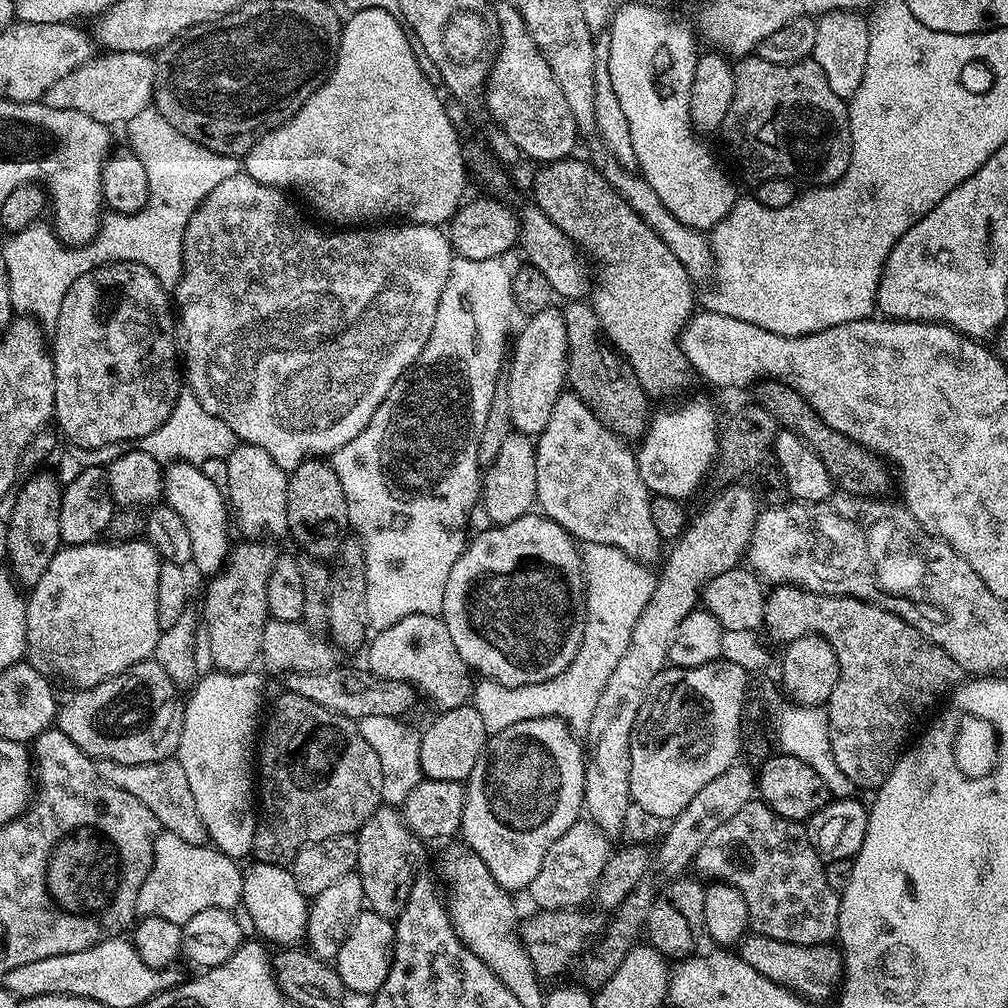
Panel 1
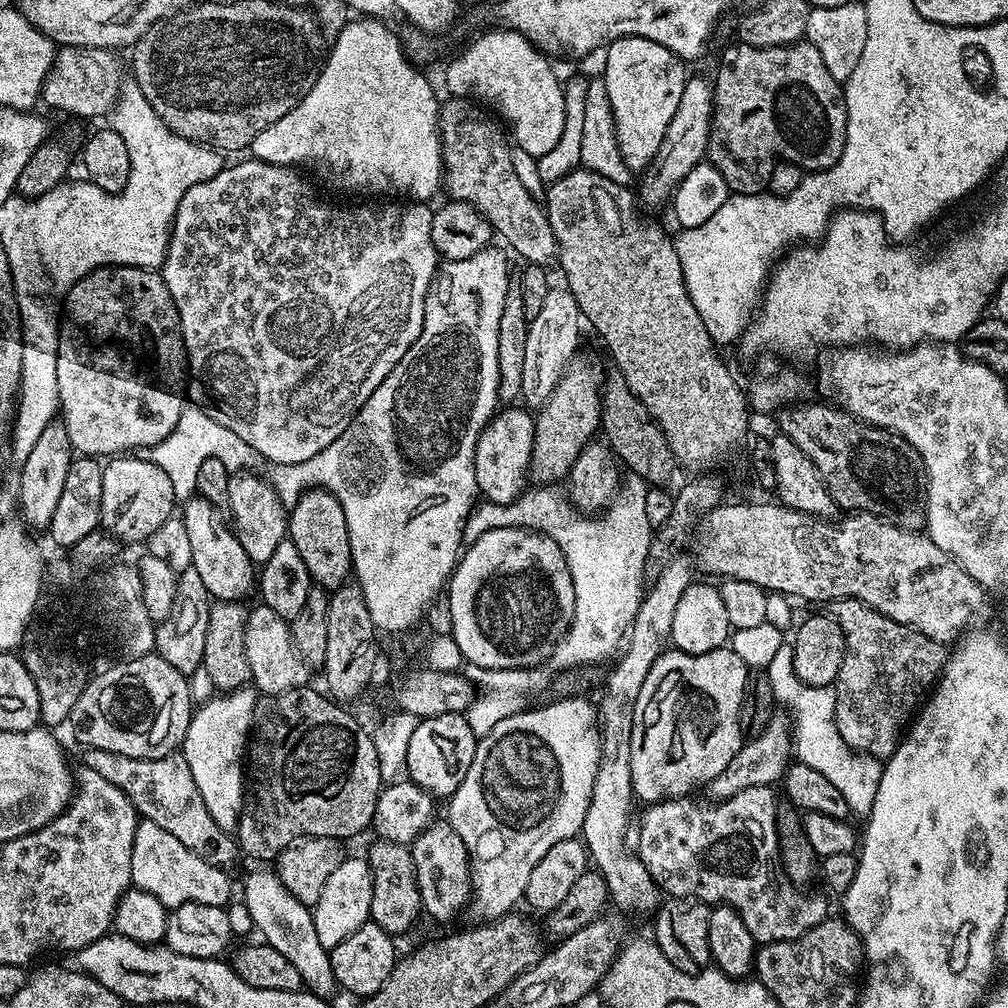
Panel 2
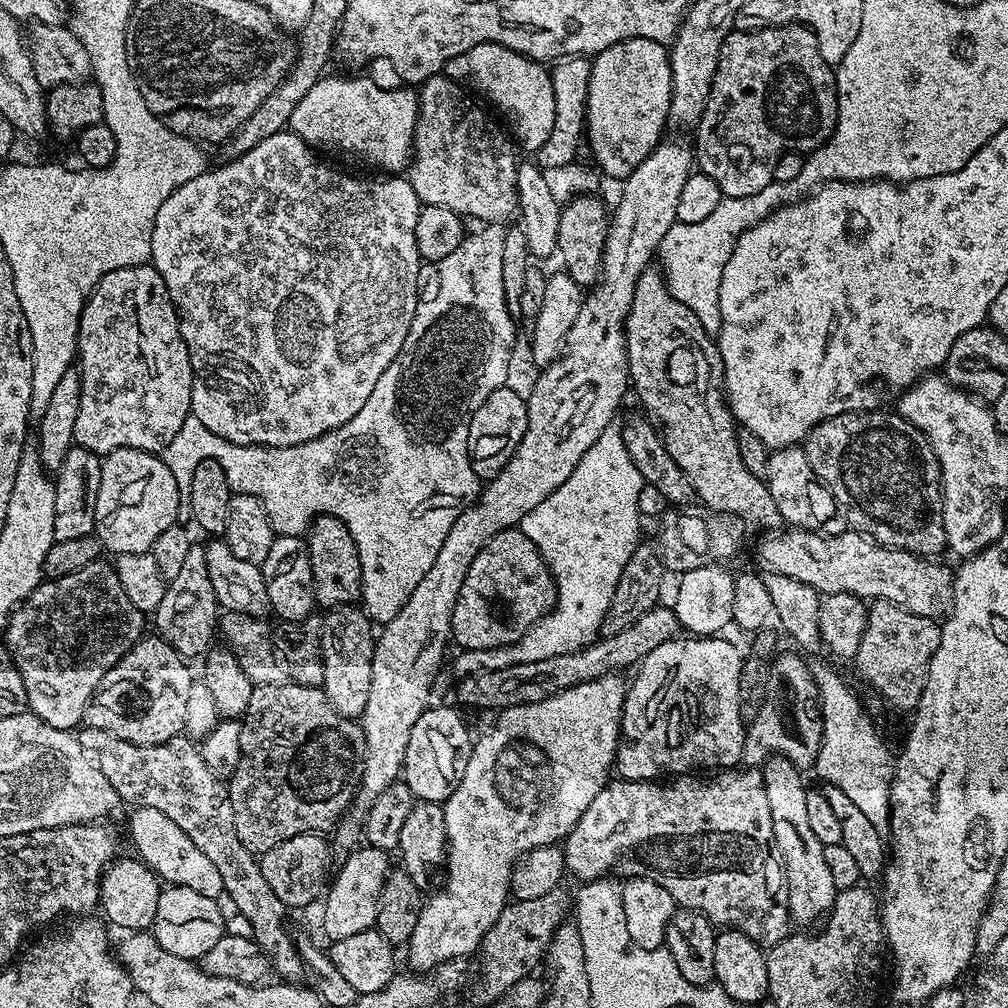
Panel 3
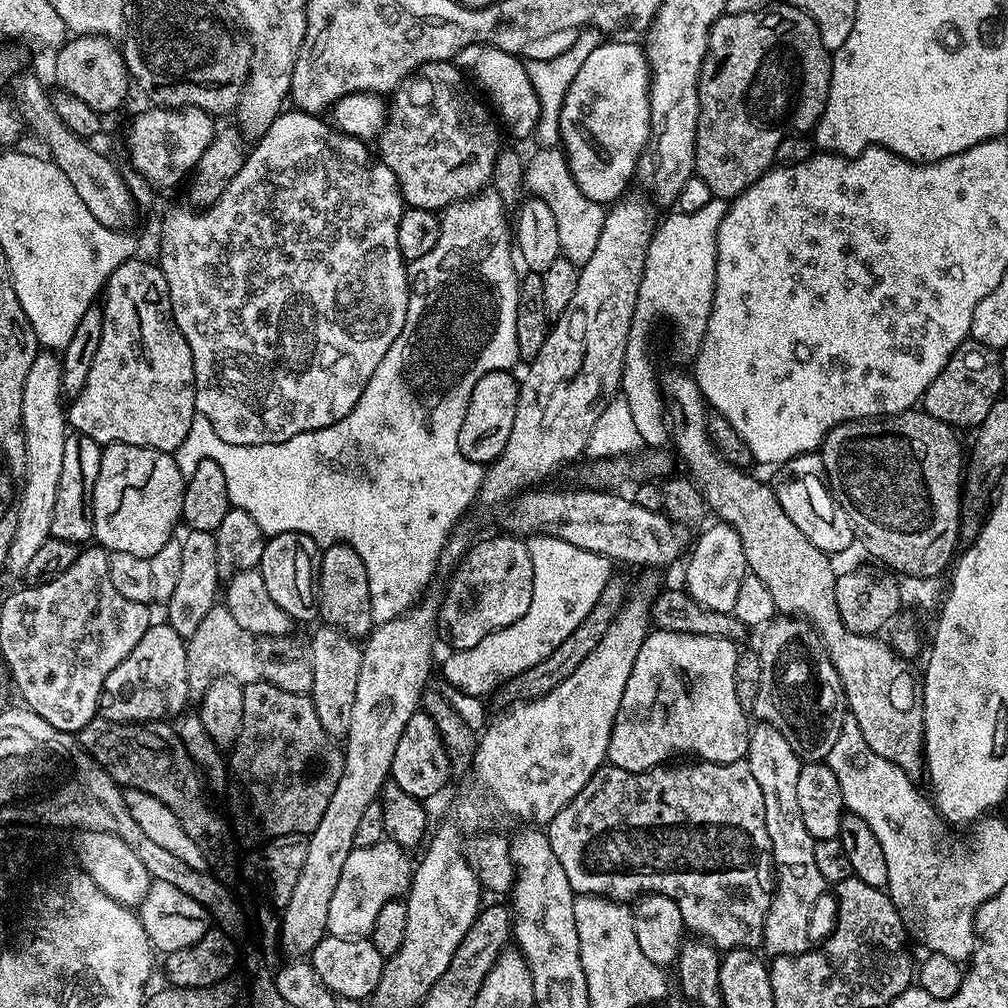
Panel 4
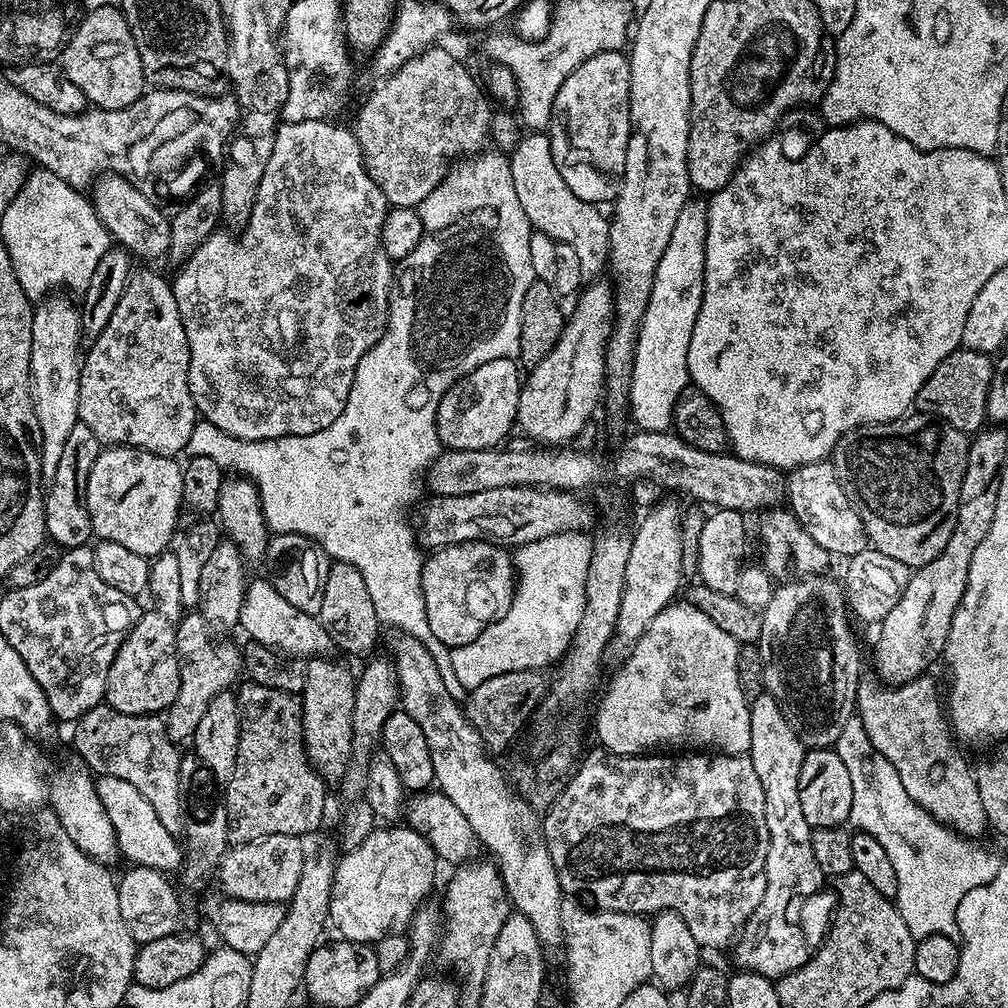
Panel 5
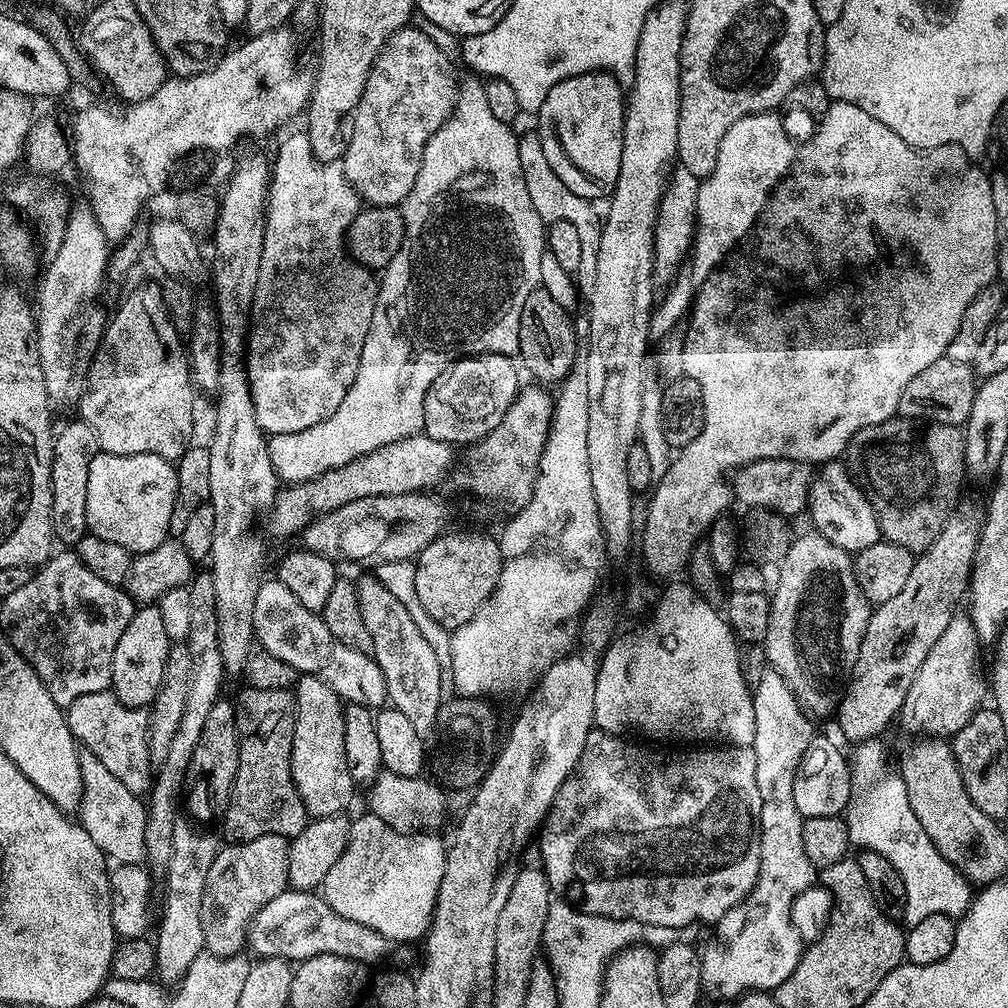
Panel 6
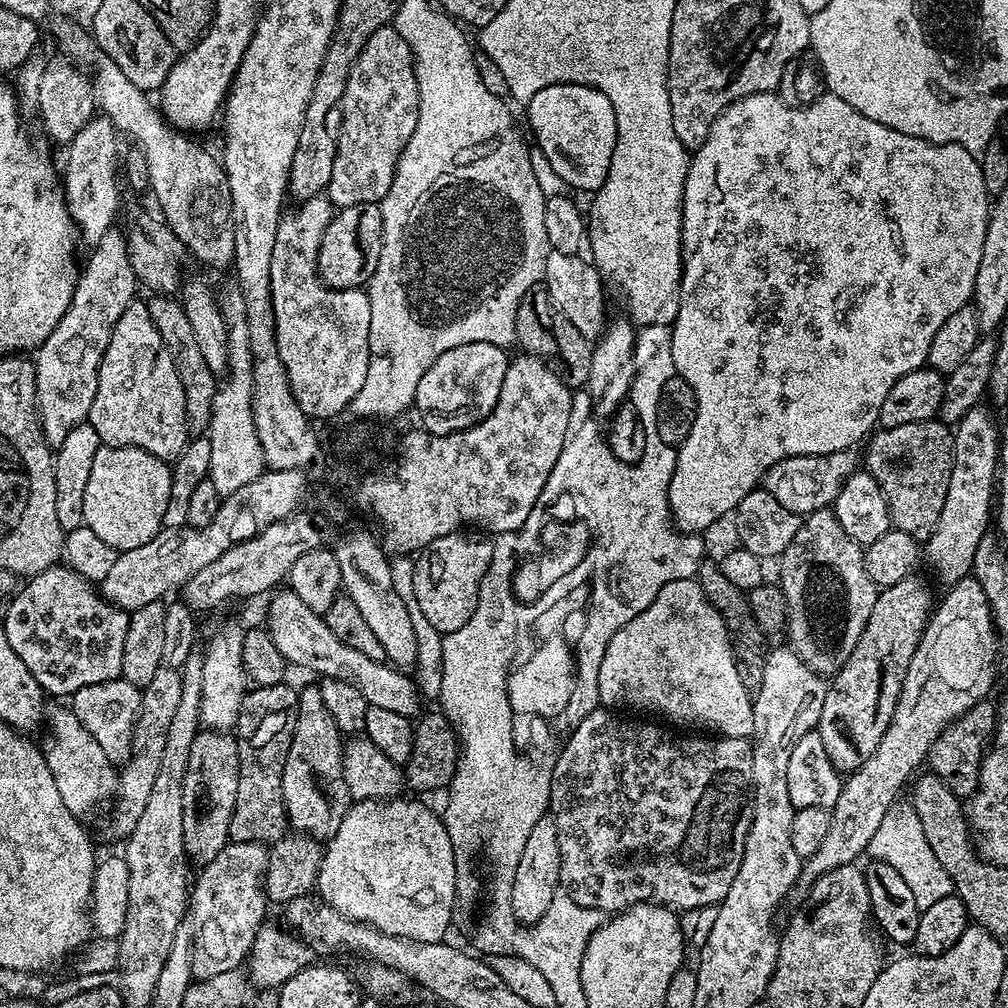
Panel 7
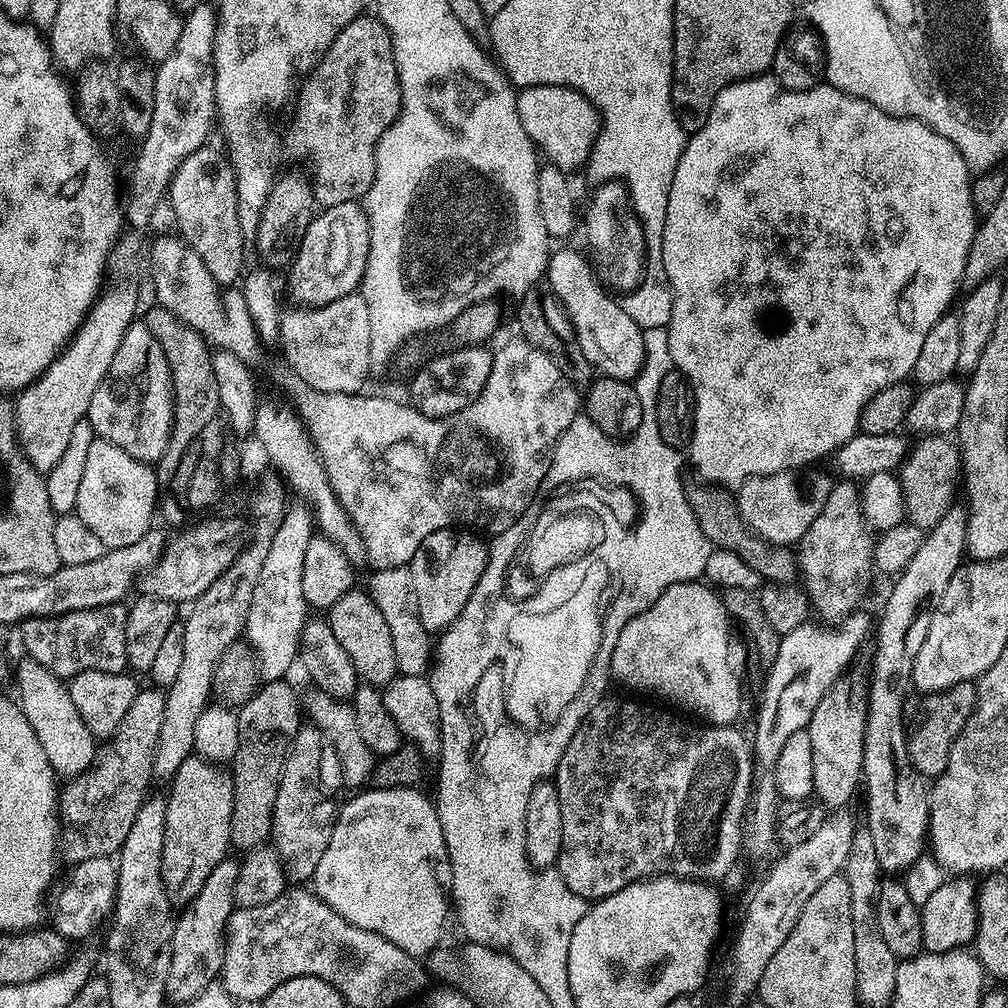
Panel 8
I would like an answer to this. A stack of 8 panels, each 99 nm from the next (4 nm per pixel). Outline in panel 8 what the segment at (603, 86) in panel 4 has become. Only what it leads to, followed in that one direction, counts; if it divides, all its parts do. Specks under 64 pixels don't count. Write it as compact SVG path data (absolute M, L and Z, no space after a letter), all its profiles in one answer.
M532 84L517 91L515 104L518 106L522 130L530 134L532 143L543 155L544 152L548 155L545 156L547 163L569 174L575 173L575 168L583 169L587 165L600 133L600 113L582 93L572 88Z

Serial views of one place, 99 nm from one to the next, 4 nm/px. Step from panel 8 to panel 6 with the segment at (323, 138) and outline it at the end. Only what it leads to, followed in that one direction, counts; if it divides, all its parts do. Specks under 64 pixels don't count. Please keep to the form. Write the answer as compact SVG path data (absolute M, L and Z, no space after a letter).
M412 27L399 28L380 47L376 61L372 63L372 69L366 78L362 98L352 114L352 137L348 149L344 151L342 163L346 178L352 183L353 190L368 206L391 208L404 203L414 186L414 178L420 169L426 142L452 115L458 95L458 80L452 77L452 64L448 61L449 53L438 47L428 37L423 27L421 29Z

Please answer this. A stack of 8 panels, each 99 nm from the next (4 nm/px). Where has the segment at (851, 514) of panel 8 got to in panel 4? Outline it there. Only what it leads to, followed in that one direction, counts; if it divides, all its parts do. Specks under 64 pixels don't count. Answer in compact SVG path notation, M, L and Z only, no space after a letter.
M784 614L773 619L772 623L763 629L764 641L758 645L760 661L762 662L762 678L756 705L750 712L757 721L774 726L786 742L790 742L790 750L798 754L804 762L827 761L830 750L834 750L834 742L838 742L838 734L842 730L842 722L846 715L844 687L840 681L838 670L833 666L827 655L807 656L800 645L799 619Z

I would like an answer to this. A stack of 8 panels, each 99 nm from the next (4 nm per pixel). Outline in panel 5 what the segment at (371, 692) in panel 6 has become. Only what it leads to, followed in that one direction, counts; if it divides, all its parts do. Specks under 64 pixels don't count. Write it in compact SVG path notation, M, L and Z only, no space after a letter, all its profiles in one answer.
M260 578L253 584L251 581L247 585L239 627L244 628L249 641L267 648L274 648L288 658L297 658L296 656L320 658L331 653L328 651L333 651L334 648L332 639L326 634L319 619L298 610L298 606L290 606L290 602L286 602L286 598L282 598L282 594L278 594L278 590L274 590L274 586L267 578Z

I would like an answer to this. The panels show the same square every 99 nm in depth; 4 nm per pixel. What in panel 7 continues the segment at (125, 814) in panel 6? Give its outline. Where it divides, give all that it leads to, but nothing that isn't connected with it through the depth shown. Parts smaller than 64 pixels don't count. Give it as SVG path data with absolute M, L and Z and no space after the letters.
M71 707L51 708L46 712L49 740L48 748L43 749L44 757L50 766L50 774L54 774L54 782L58 785L66 810L84 818L87 812L94 811L99 804L107 805L117 795L118 768L110 762L110 758L106 758L102 746L98 746L97 740L90 735L90 730L78 722Z

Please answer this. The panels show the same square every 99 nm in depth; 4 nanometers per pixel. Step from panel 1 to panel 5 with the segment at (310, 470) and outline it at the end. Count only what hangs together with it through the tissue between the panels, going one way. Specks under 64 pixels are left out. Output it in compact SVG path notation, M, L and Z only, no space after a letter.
M337 560L329 567L326 594L322 594L322 610L318 619L328 637L332 639L333 645L337 649L341 648L346 655L368 658L375 653L372 651L380 640L382 623L374 610L374 602L370 602L366 582L358 566L348 564L344 560Z

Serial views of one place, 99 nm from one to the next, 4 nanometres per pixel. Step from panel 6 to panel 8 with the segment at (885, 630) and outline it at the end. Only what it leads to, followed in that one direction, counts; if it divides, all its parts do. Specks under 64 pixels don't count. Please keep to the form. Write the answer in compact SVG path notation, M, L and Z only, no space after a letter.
M853 667L845 671L839 680L835 680L826 690L822 702L814 706L814 714L810 718L807 731L810 734L810 750L814 750L814 788L815 799L825 809L844 810L849 807L852 795L862 784L864 770L864 735L868 721L868 681L869 677L860 668Z

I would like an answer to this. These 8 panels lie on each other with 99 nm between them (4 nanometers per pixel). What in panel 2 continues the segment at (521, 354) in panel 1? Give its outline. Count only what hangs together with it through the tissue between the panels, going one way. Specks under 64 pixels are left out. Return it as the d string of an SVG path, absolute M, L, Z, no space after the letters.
M549 287L542 310L538 310L538 314L528 321L526 360L523 363L519 399L532 410L539 410L548 401L554 386L558 386L558 382L564 377L564 371L577 355L576 347L580 344L580 307L578 302L574 302L574 294L567 287L559 287Z

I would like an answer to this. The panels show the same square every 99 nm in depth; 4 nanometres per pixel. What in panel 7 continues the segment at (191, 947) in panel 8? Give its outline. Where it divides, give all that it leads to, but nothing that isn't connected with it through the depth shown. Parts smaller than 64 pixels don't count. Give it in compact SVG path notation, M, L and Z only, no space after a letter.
M229 842L209 864L199 869L200 877L195 877L190 888L187 915L192 916L193 970L196 980L209 980L218 974L235 972L247 961L260 925L265 923L264 911L270 908L270 901L264 895L264 881L268 870L268 848L254 842Z

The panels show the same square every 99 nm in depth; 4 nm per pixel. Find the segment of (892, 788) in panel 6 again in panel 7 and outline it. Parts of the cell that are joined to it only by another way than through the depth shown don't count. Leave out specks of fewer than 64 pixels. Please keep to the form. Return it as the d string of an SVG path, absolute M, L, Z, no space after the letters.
M911 805L893 806L888 811L886 818L882 818L882 826L874 830L874 838L870 838L867 855L874 860L890 862L898 874L914 893L914 902L923 910L934 906L941 898L953 895L952 879L946 870L942 870L942 865L938 863L938 858L934 858L934 850L926 842L926 834L922 834L922 822L918 822L918 814L911 808Z

